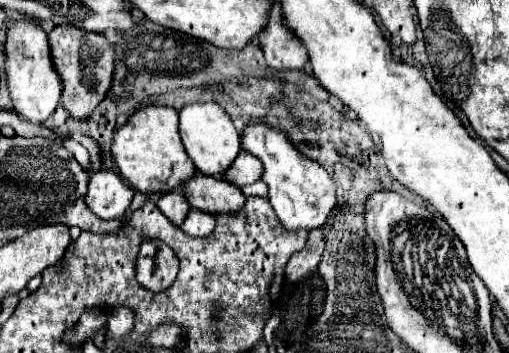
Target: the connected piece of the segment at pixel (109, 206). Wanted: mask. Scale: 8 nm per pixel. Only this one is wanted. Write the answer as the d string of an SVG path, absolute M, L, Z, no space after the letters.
M94 172L90 176L88 194L84 200L98 218L114 220L128 212L132 190L114 172Z

